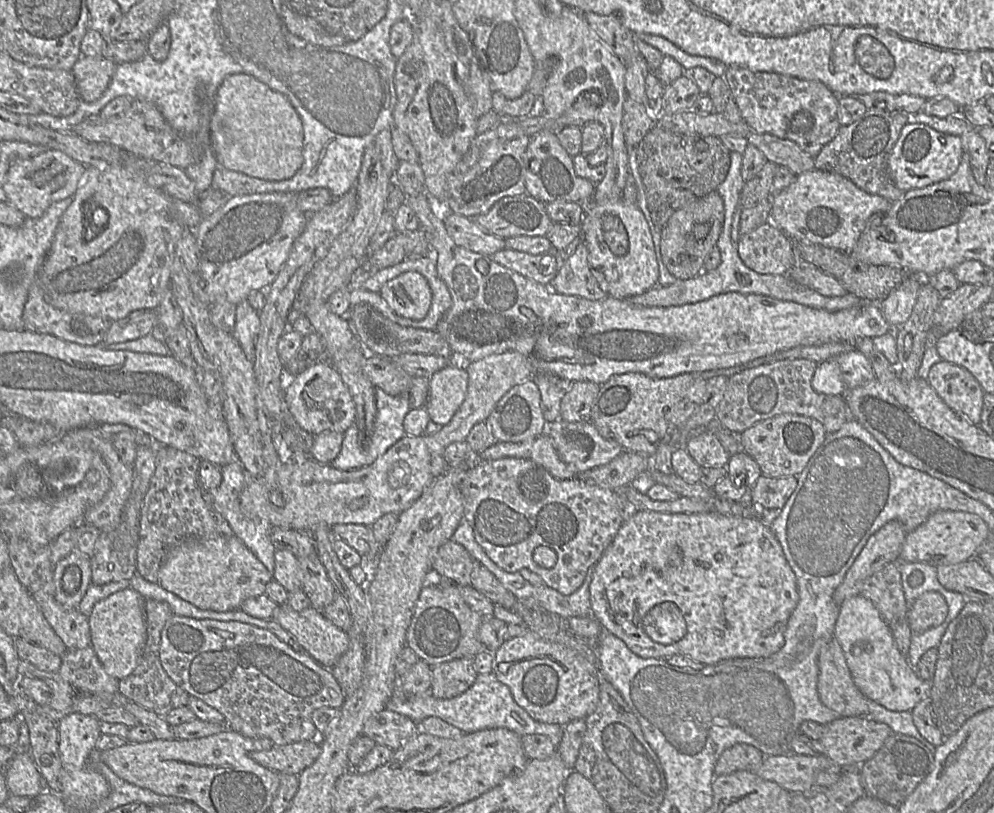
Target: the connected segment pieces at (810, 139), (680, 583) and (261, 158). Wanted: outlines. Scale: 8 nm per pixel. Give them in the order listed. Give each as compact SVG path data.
M738 65L727 66L723 78L739 108L742 121L758 134L767 133L791 140L816 157L822 147L833 140L840 127L840 97L822 82L774 72L752 72Z
M648 510L634 512L626 519L615 538L593 566L590 584L590 604L593 617L603 630L621 639L627 647L641 658L668 658L673 655L690 657L704 665L716 664L733 658L767 657L784 645L784 633L788 620L799 601L796 576L789 565L783 549L770 528L770 524L751 516L729 516L719 513L660 513Z
M244 73L229 75L219 86L210 140L220 167L263 180L289 179L303 163L303 127L298 113L285 95Z

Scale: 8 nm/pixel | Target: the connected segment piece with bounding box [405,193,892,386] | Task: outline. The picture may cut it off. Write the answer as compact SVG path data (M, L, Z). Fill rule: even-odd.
M421 194L417 197L406 197L407 204L416 214L420 227L426 233L431 246L432 254L435 257L436 269L439 277L446 284L451 298L452 305L438 322L435 331L441 335L449 344L454 353L454 357L462 362L463 365L468 362L483 359L492 354L499 354L508 351L516 351L527 356L533 366L535 373L545 372L572 382L588 381L598 385L603 385L612 376L626 373L641 373L651 378L671 378L681 374L699 374L704 371L726 369L747 364L755 359L770 356L774 353L789 350L798 346L816 346L830 342L854 342L860 337L874 338L882 336L892 331L891 326L885 320L878 302L861 301L858 305L840 310L837 312L829 312L824 309L811 308L793 301L779 300L770 296L760 294L742 294L738 292L728 292L725 294L715 295L709 299L696 303L684 304L681 306L670 307L647 307L636 304L631 304L627 300L616 299L611 296L606 296L602 300L589 300L579 296L570 296L559 294L549 286L539 284L517 272L508 269L491 257L481 253L470 251L464 247L458 246L452 237L445 229L442 211L439 212L432 201L431 197L426 194ZM479 260L485 260L488 263L489 269L486 274L478 271L476 263Z

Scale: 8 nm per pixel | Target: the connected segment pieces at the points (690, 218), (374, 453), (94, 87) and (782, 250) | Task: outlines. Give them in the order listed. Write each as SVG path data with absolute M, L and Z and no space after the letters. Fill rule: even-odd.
M716 191L675 211L661 232L660 251L668 271L677 280L696 277L703 271L708 253L716 246L724 221L724 202Z
M376 387L375 398L377 414L371 435L363 440L357 424L352 424L344 433L344 439L339 454L330 463L334 468L347 471L368 466L384 455L388 449L406 435L403 423L406 415L412 410L408 393L393 396L386 393L383 389Z
M82 55L72 67L80 99L97 100L108 87L117 64L105 57Z
M771 221L742 235L737 249L744 264L760 274L787 275L796 264L792 240Z

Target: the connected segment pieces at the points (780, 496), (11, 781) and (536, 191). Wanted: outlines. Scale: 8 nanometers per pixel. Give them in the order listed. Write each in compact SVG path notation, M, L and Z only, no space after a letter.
M761 475L750 488L748 501L766 510L781 510L797 487L797 477L770 478Z
M16 753L7 762L6 784L15 796L36 797L45 788L45 780L30 753Z
M543 130L530 136L524 168L526 193L544 204L563 200L584 205L591 200L597 185L576 174L572 157L559 143L557 132Z

